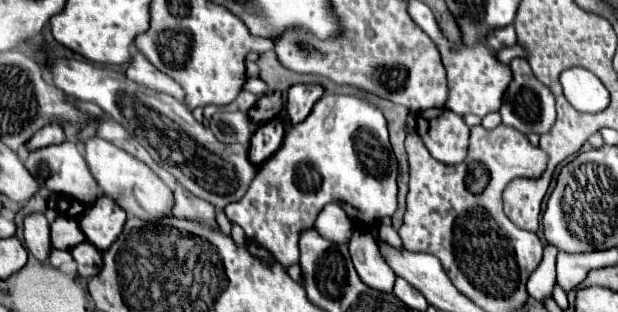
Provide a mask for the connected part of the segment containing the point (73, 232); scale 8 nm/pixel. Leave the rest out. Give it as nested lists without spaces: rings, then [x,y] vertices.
[[[59,215],[53,223],[51,223],[51,245],[55,249],[73,249],[75,245],[79,245],[83,241],[83,233],[79,233],[79,225],[77,221]]]

